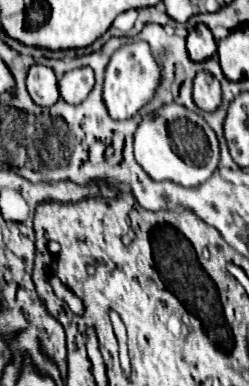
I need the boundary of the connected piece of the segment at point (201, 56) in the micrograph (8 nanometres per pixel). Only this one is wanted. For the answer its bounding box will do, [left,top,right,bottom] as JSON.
[186,24,216,62]

